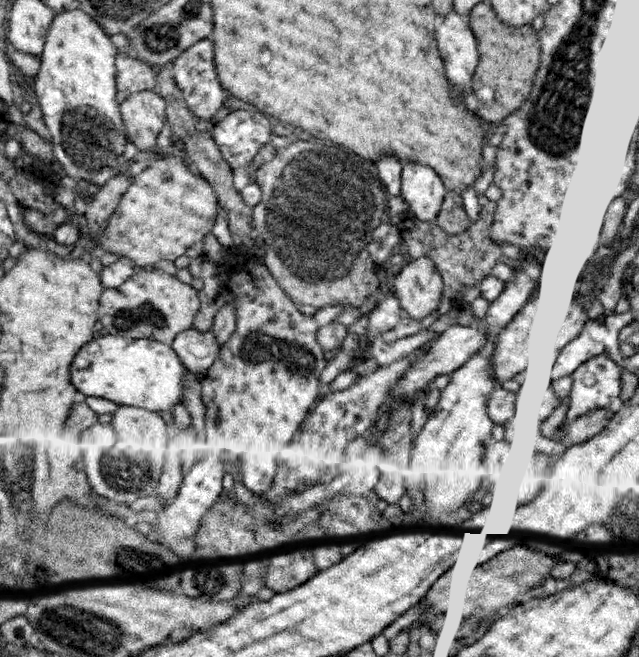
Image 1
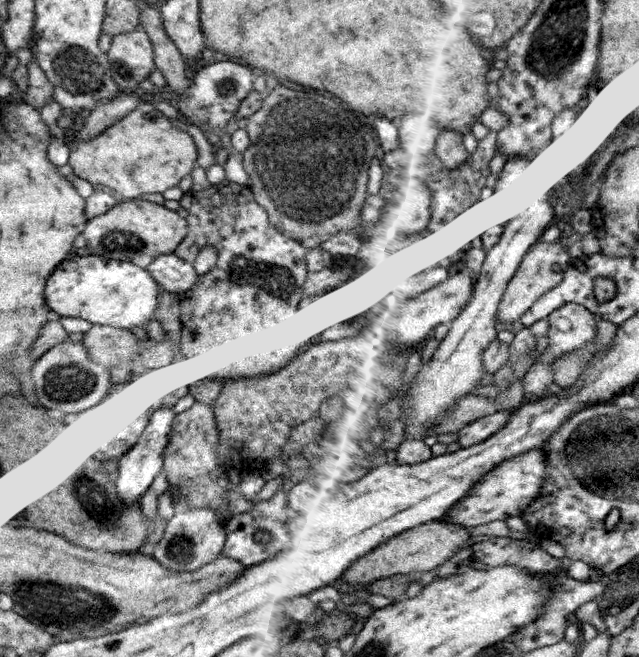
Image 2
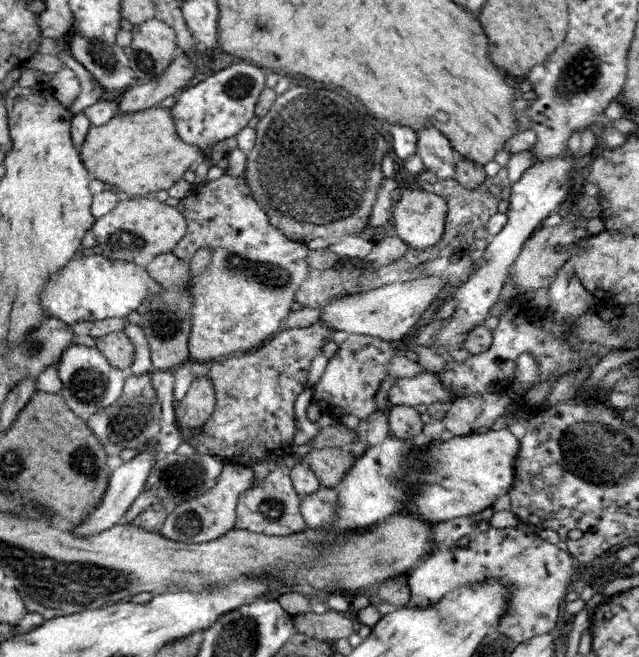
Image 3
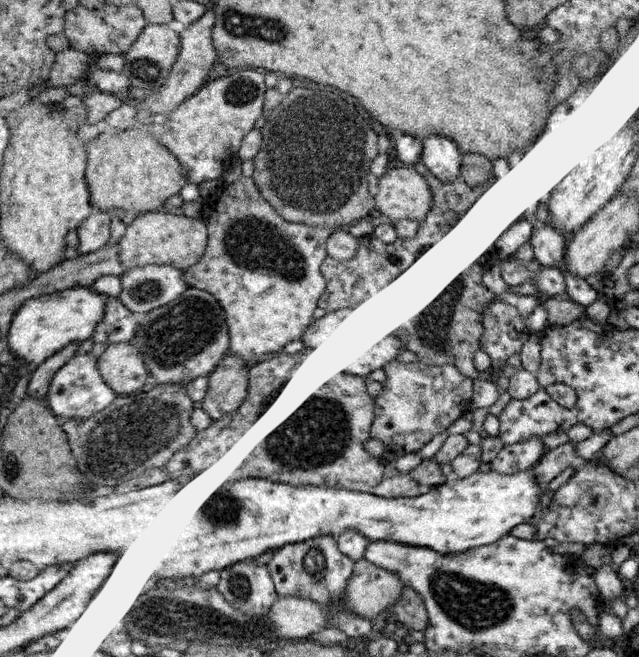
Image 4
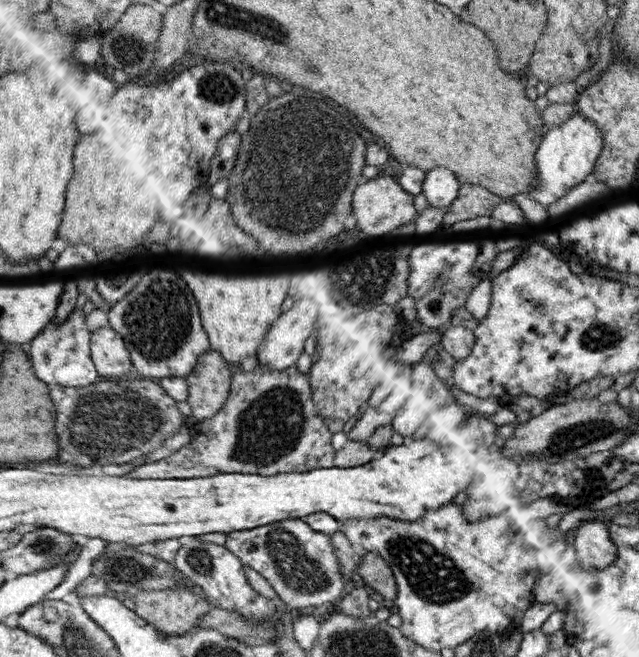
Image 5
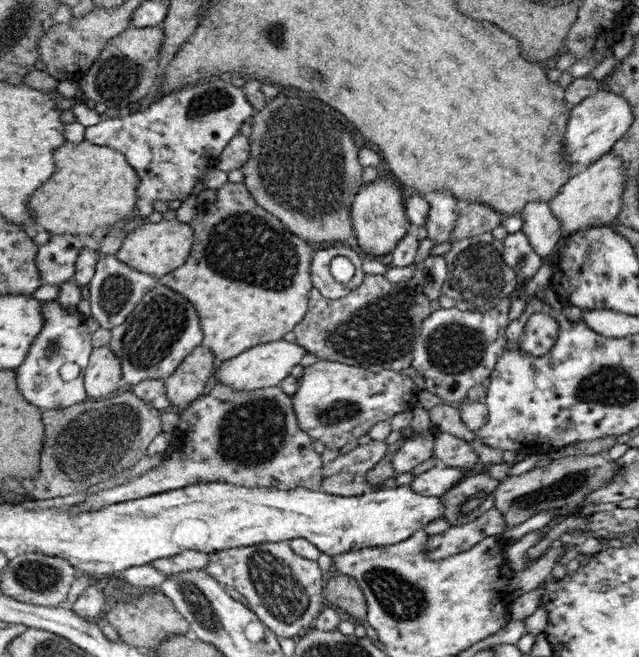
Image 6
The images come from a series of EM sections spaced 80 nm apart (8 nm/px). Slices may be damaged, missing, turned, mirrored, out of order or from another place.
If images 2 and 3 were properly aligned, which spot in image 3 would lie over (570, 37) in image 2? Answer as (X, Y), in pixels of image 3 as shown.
(586, 80)

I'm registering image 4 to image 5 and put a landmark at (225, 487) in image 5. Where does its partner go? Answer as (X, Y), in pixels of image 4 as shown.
(259, 497)

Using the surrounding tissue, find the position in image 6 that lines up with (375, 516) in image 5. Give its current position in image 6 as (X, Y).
(357, 545)

